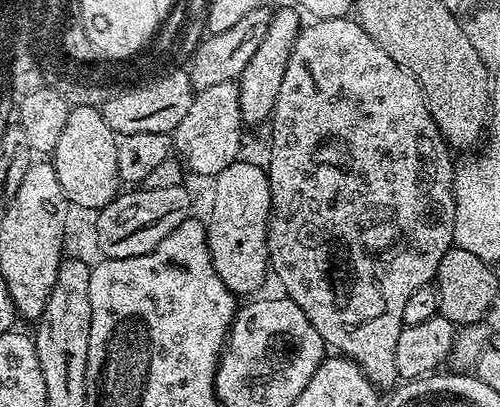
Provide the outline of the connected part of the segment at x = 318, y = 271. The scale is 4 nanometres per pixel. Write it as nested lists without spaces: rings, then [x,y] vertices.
[[[350,16],[334,17],[333,19],[315,19],[310,22],[312,25],[304,24],[300,28],[297,39],[293,43],[293,51],[289,55],[289,63],[285,67],[285,79],[281,79],[281,91],[277,91],[277,103],[273,107],[269,118],[269,126],[271,125],[271,158],[265,161],[267,178],[271,180],[271,220],[267,222],[267,259],[269,262],[270,272],[273,277],[283,284],[282,292],[289,299],[293,299],[293,303],[297,303],[297,307],[301,307],[301,311],[305,311],[305,316],[309,319],[309,323],[313,323],[313,327],[317,327],[317,335],[321,335],[324,346],[328,350],[334,351],[336,354],[347,357],[353,363],[359,365],[359,370],[365,374],[371,381],[371,384],[380,391],[391,391],[395,389],[397,382],[400,380],[397,364],[396,364],[396,344],[397,337],[401,334],[406,315],[406,303],[409,297],[415,291],[423,286],[430,286],[435,279],[435,271],[441,261],[441,255],[445,251],[449,251],[453,247],[455,240],[455,167],[456,162],[451,161],[453,156],[452,150],[439,133],[437,123],[431,118],[431,112],[427,109],[427,104],[423,98],[421,87],[417,83],[417,79],[413,79],[413,75],[409,75],[409,71],[405,71],[397,63],[393,63],[393,59],[389,59],[389,55],[385,55],[385,51],[381,51],[381,47],[377,47],[377,43],[373,39],[369,39],[367,32],[360,27],[358,20],[352,19]]]

